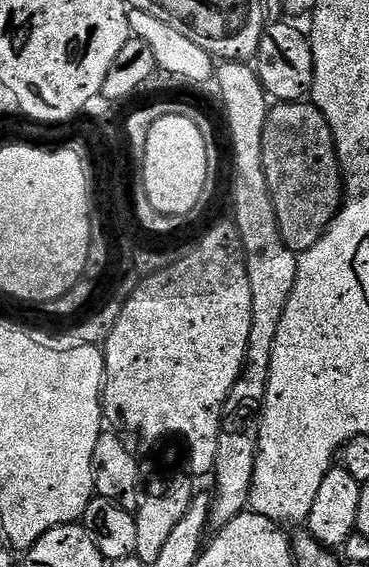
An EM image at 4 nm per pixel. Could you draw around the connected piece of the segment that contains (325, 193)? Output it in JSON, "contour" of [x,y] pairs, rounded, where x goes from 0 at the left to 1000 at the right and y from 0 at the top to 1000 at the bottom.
{"contour":[[[743,182],[713,222],[713,300],[745,363],[767,427],[791,444],[827,444],[897,399],[924,372],[930,319],[897,222],[859,185]]]}

